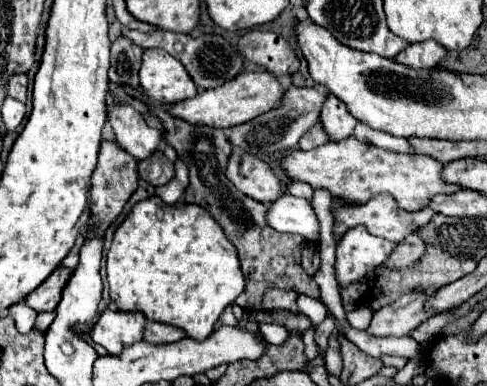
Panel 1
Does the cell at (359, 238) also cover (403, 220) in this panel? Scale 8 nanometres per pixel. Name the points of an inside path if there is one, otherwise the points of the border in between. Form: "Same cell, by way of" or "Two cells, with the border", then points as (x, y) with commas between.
Two cells, with the border (337, 242), (343, 238), (347, 231), (363, 226), (371, 235), (379, 236), (396, 244)

